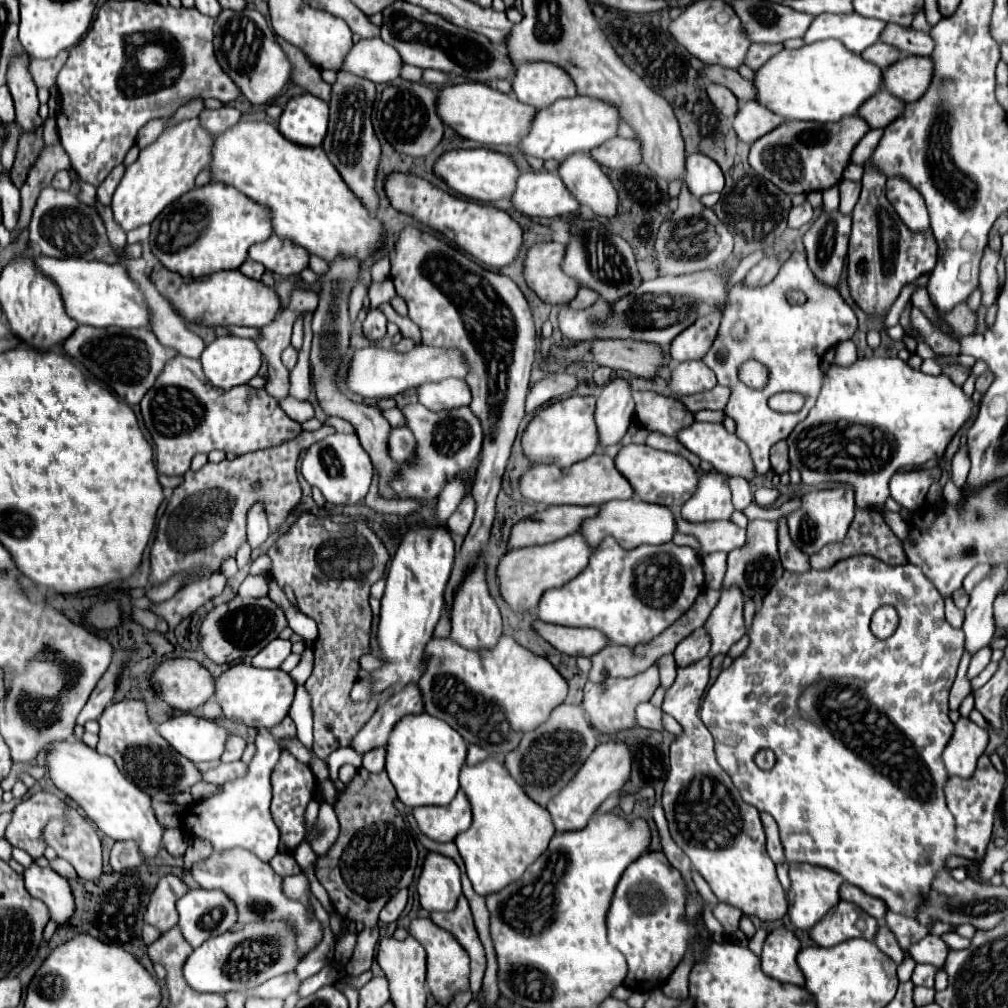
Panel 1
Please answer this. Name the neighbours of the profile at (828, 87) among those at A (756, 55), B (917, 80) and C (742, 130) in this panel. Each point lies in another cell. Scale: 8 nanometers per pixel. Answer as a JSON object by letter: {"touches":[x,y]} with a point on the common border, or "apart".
{"A":{"touches":[768,59]},"B":{"touches":[881,79]},"C":{"touches":[770,109]}}

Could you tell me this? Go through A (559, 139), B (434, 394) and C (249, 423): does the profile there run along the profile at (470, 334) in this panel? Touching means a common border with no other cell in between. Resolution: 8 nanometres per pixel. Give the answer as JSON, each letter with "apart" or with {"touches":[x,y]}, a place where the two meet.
{"A":"apart","B":{"touches":[470,391]},"C":"apart"}

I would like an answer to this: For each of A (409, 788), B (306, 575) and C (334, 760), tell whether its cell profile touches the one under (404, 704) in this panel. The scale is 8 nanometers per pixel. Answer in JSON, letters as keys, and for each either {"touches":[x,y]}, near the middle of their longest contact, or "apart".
{"A":{"touches":[399,721]},"B":{"touches":[363,725]},"C":{"touches":[356,749]}}

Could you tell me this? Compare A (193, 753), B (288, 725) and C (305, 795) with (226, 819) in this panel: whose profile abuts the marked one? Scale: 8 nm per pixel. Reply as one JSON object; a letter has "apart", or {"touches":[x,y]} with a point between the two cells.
{"A":"apart","B":{"touches":[274,736]},"C":{"touches":[271,801]}}

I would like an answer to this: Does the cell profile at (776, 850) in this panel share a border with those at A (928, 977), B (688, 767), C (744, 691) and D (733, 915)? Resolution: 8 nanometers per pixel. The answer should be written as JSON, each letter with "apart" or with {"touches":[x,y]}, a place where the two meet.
{"A":"apart","B":{"touches":[765,840]},"C":{"touches":[778,832]},"D":"apart"}

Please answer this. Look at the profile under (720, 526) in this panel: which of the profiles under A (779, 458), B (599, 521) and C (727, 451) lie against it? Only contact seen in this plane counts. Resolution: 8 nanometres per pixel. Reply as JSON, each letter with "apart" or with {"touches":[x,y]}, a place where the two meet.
{"A":"apart","B":{"touches":[674,521]},"C":"apart"}

